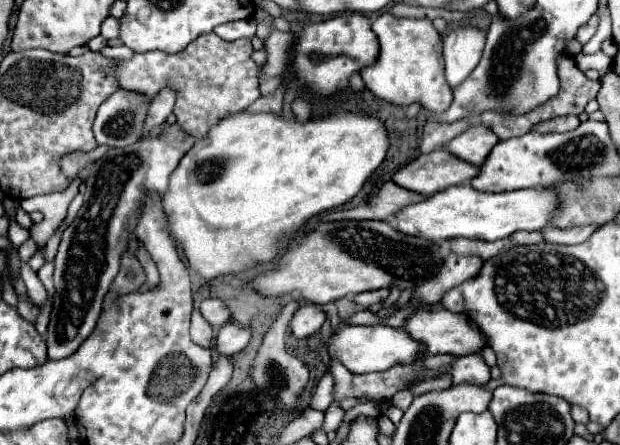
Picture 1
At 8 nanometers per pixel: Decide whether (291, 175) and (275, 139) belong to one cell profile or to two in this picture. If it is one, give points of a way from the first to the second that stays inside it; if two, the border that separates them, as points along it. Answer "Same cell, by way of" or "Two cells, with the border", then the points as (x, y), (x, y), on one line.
Same cell, by way of (294, 160)

